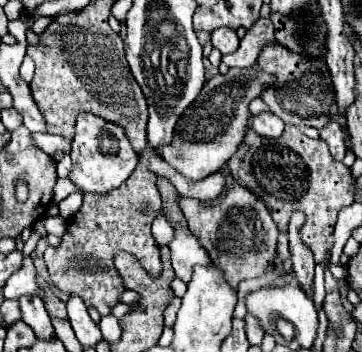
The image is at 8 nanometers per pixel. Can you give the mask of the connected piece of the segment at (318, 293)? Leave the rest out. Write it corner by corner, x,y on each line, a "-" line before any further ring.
316,264
314,275
314,296
313,301
316,310
320,310
326,296
325,280
324,280
324,265

